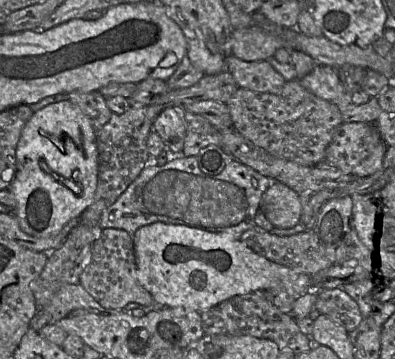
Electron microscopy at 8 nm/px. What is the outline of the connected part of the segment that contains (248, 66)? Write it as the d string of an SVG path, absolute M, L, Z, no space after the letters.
M235 56L225 59L225 70L231 73L239 88L259 93L279 93L285 84L285 79L266 60L243 61Z

